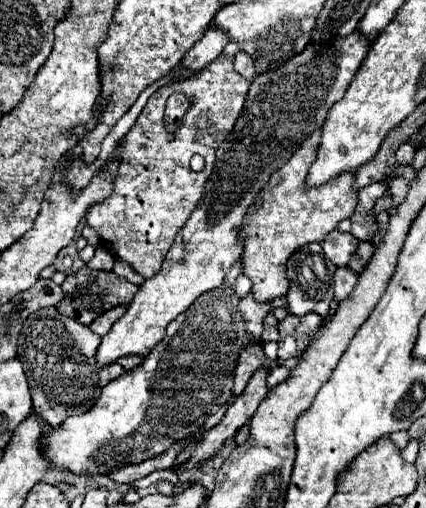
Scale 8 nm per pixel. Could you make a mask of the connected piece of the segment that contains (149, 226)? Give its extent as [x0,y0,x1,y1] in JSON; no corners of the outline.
[86,55,250,279]

